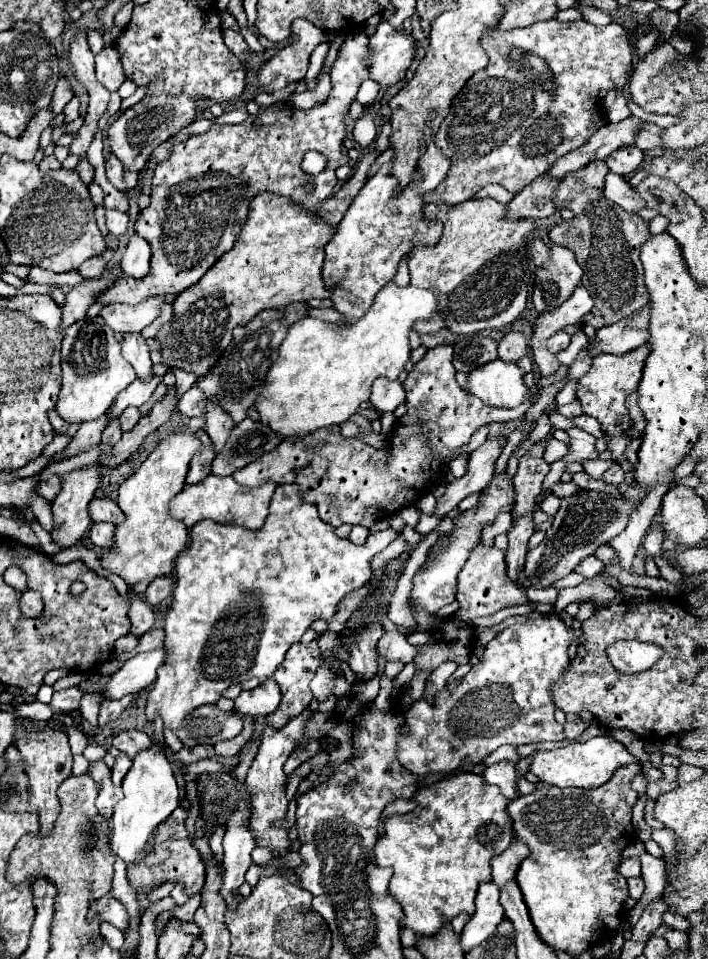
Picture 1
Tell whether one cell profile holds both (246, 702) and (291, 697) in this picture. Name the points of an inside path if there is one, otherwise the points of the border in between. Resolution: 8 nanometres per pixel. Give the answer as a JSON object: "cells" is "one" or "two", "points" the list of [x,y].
{"cells":"two","points":[[253,717],[274,714],[279,708],[281,690],[278,683],[272,680],[271,677]]}

